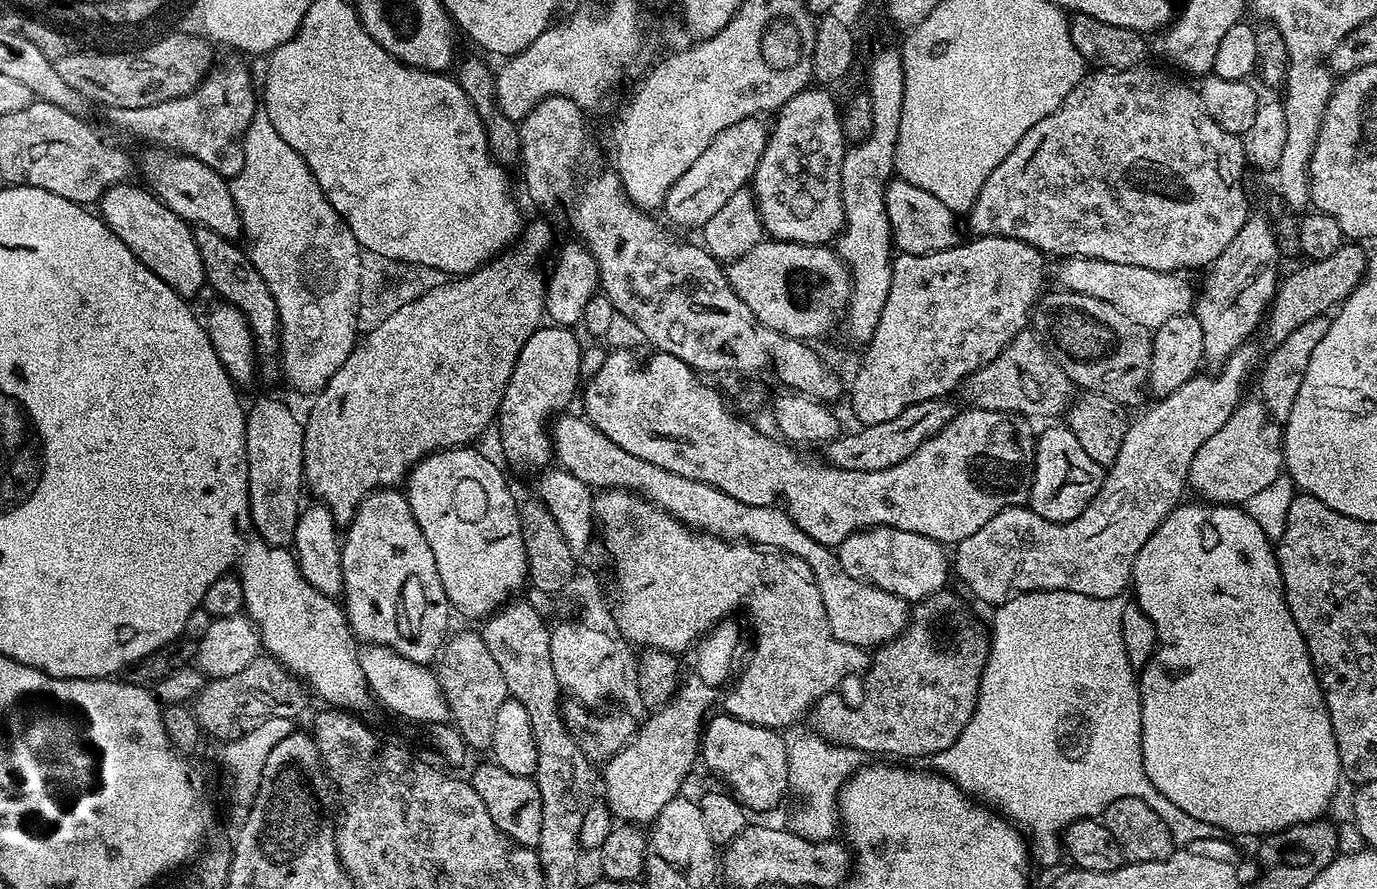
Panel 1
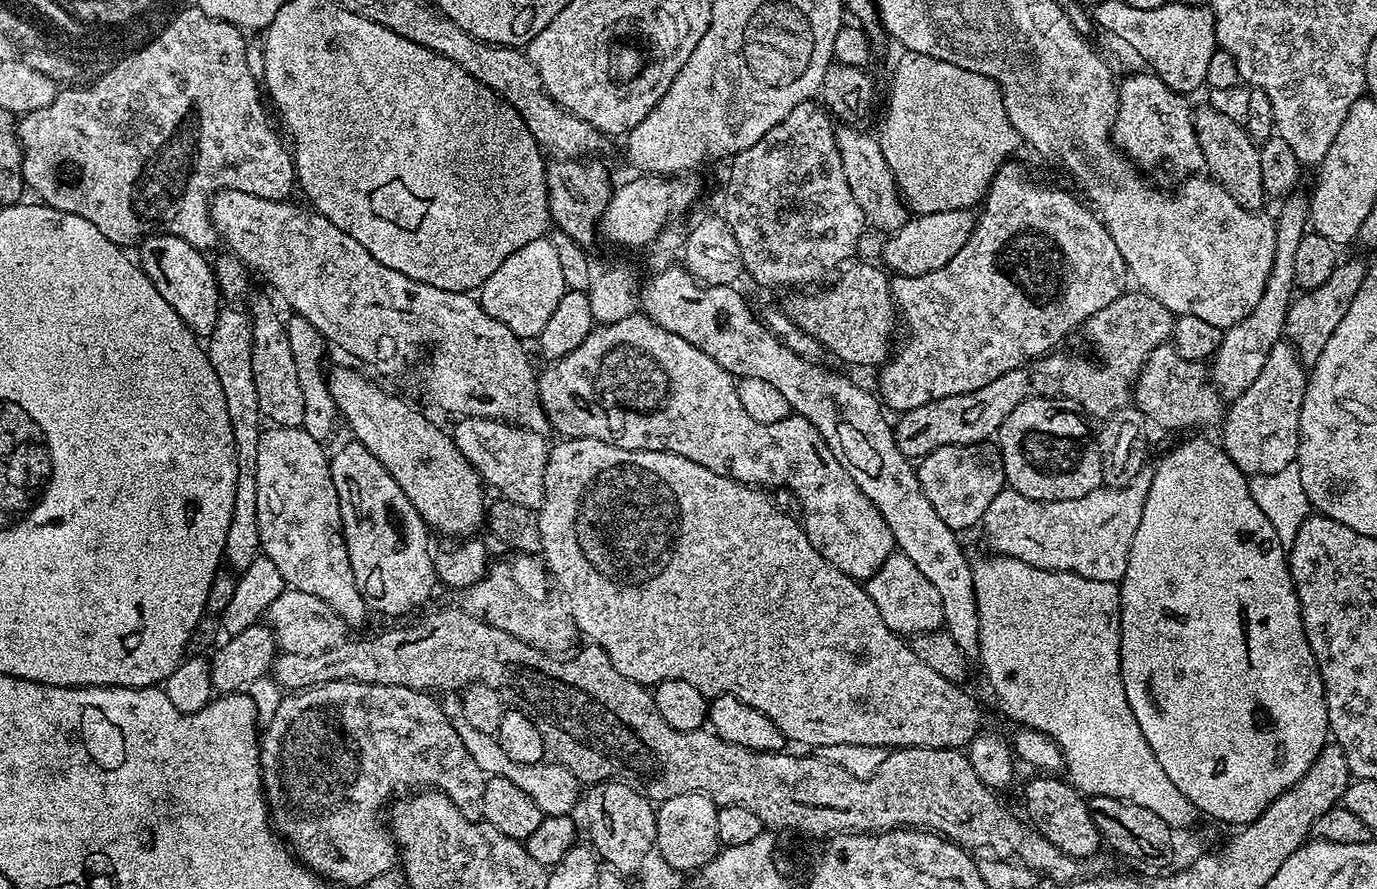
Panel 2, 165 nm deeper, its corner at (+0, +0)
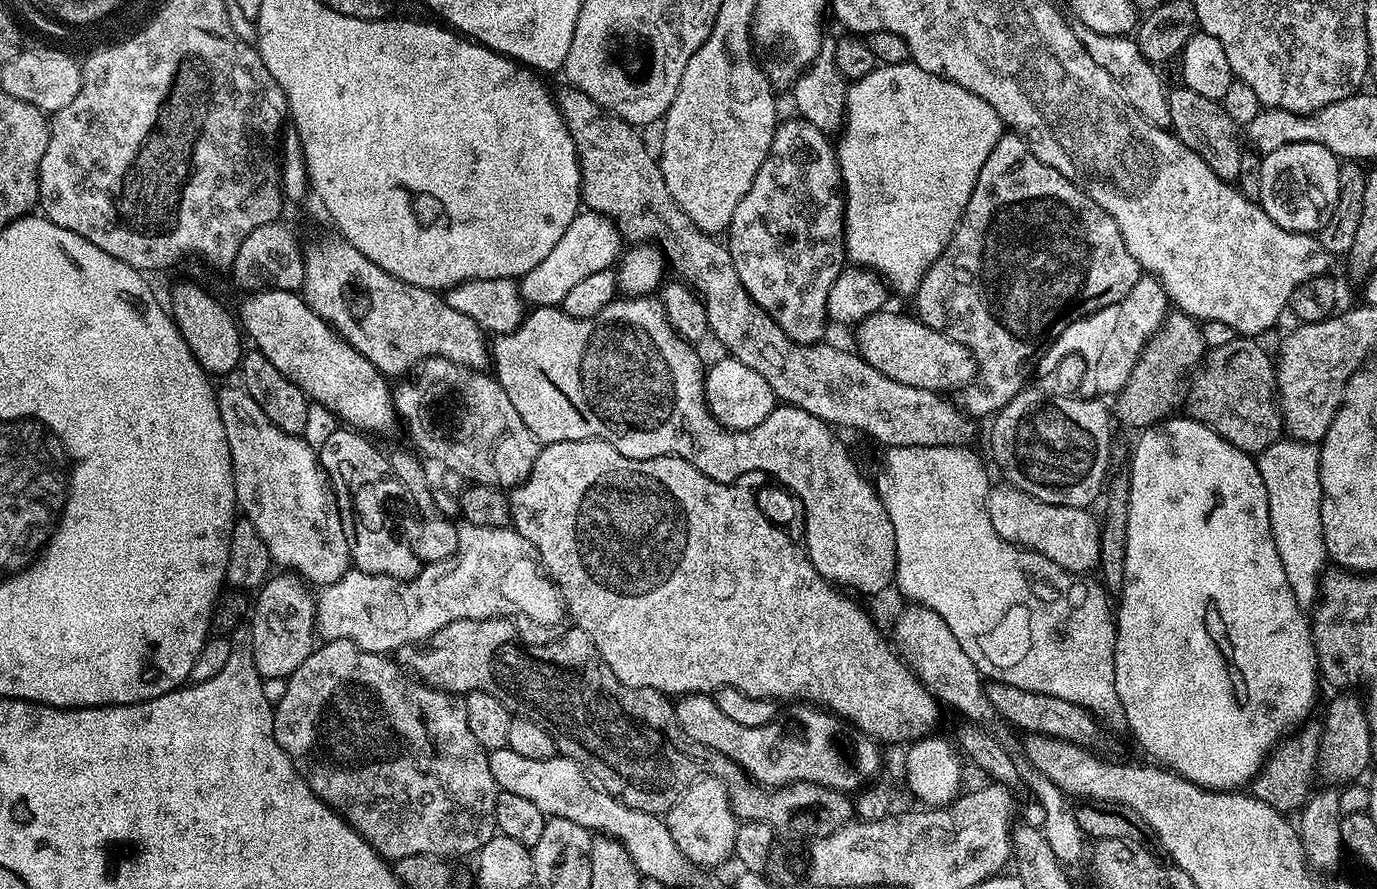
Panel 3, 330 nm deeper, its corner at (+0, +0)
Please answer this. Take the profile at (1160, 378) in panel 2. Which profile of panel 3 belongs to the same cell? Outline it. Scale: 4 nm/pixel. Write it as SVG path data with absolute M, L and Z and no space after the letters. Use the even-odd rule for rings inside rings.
M1237 338L1226 342L1226 346L1211 349L1186 388L1187 415L1210 426L1226 438L1226 442L1249 454L1266 450L1266 446L1281 439L1284 432L1276 395L1274 360L1271 355L1268 357L1260 342L1256 338Z

